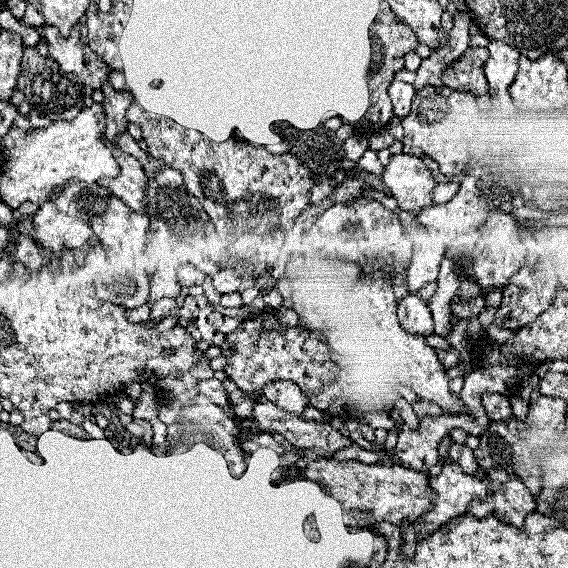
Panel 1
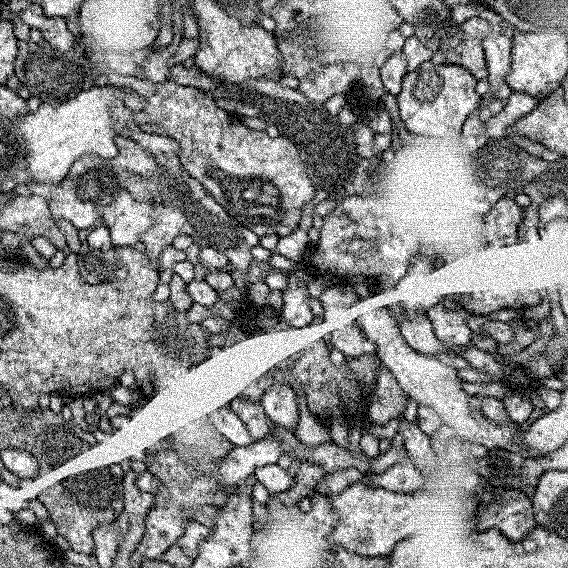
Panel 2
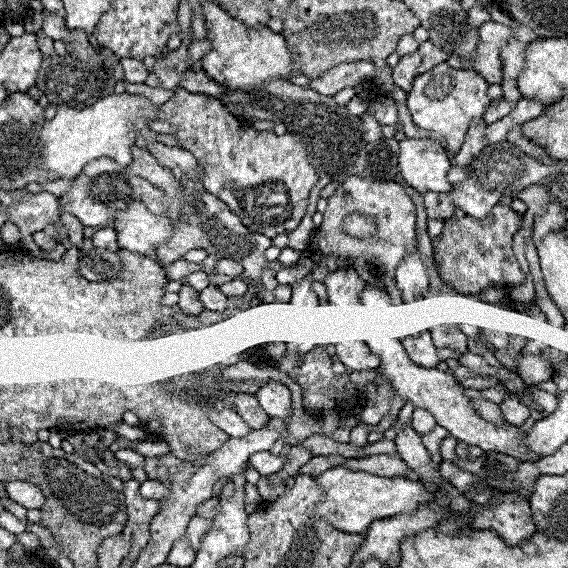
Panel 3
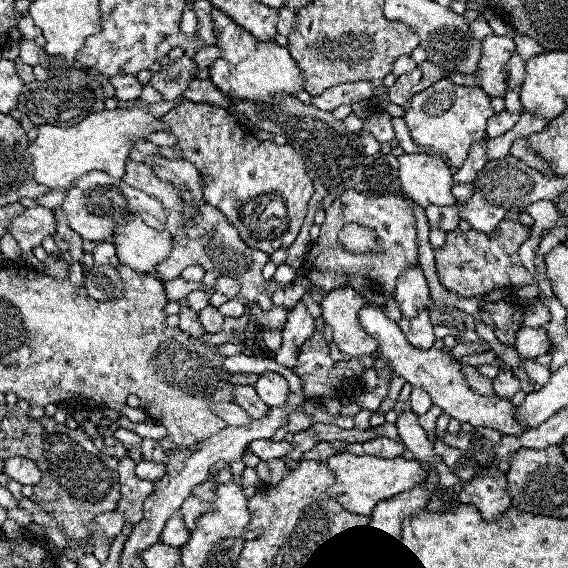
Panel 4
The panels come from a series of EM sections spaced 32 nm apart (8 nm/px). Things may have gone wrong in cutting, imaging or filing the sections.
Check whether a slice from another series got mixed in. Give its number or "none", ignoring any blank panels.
none

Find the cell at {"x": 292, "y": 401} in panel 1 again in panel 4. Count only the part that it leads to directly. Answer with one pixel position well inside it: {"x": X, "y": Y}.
{"x": 273, "y": 388}

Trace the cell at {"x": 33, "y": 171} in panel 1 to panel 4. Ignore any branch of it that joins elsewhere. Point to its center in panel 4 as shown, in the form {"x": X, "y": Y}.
{"x": 64, "y": 152}

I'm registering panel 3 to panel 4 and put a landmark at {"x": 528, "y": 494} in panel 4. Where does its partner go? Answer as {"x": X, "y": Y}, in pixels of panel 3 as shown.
{"x": 553, "y": 520}

